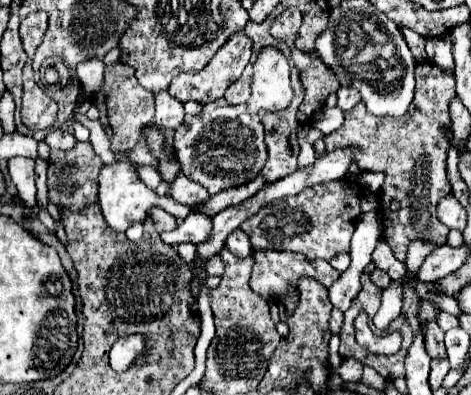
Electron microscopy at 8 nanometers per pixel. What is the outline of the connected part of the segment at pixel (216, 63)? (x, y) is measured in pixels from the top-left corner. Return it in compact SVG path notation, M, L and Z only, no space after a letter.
M236 32L232 34L232 38L214 54L212 62L208 62L208 66L200 72L200 74L178 74L174 80L172 80L172 86L170 86L170 94L174 98L178 98L180 102L186 102L186 100L194 100L194 102L212 102L212 100L218 100L220 96L224 96L226 88L236 82L242 74L242 70L246 68L248 60L252 56L252 40L244 34L244 32Z

